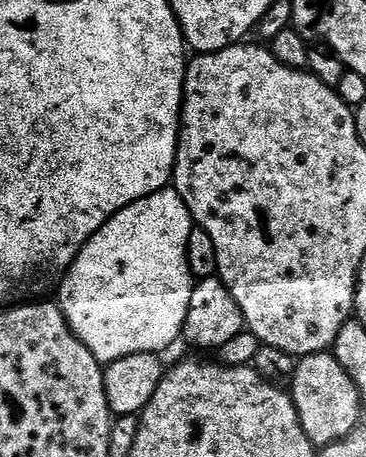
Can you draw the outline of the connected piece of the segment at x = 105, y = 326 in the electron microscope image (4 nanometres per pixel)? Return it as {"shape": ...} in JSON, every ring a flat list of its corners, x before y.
{"shape":[[159,191,148,195,144,199,140,199,136,203,132,203,128,207,124,207,112,219,108,219,104,223,104,227,100,227,95,231,87,241,77,250,78,258,70,265,70,270,66,273,66,278,62,281,62,286,58,289,58,298,56,304,62,311,67,325,70,326,70,332,85,345,87,351,98,360,99,363,109,363,116,359,124,359,128,355,140,355,141,353,157,353,161,354,170,344,179,340,180,334,184,329,184,299,189,298,192,289,188,284,178,286,174,285,174,257,183,248,182,237,192,233,192,218,190,212,187,211,186,205,178,194,173,191]]}

